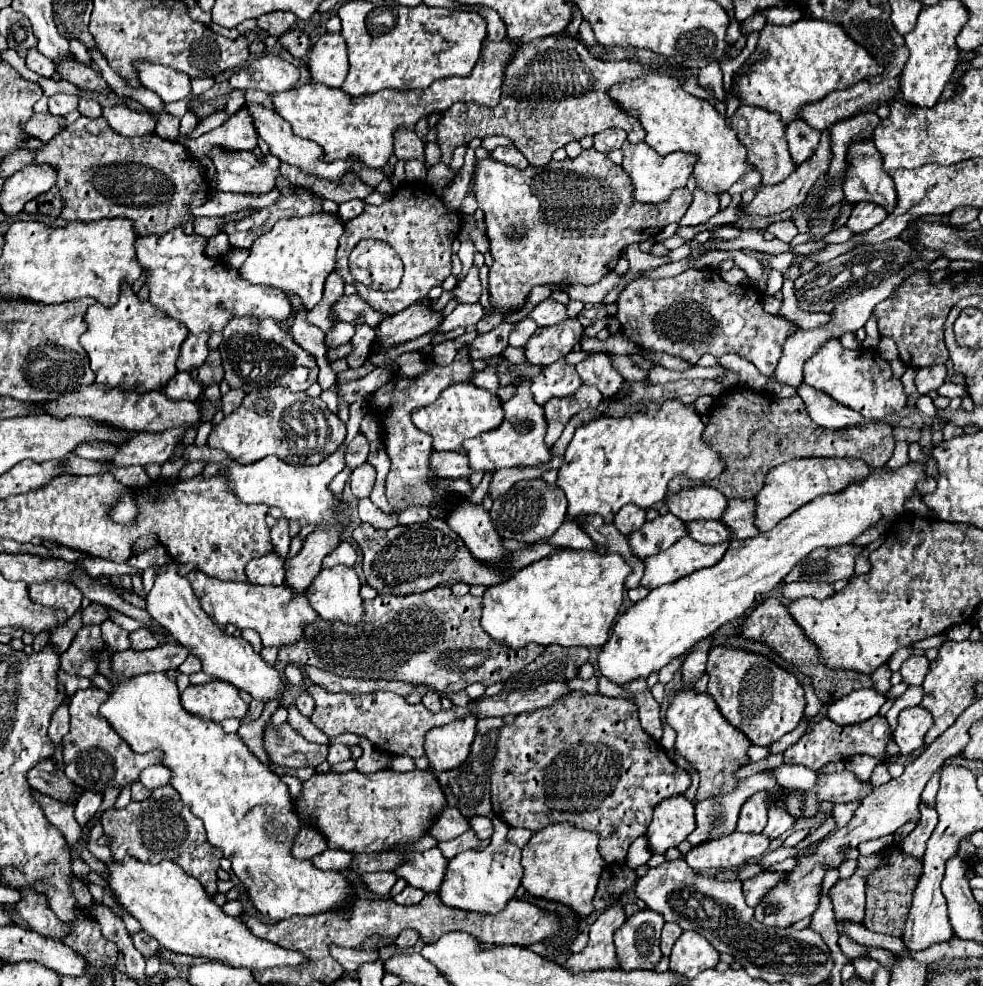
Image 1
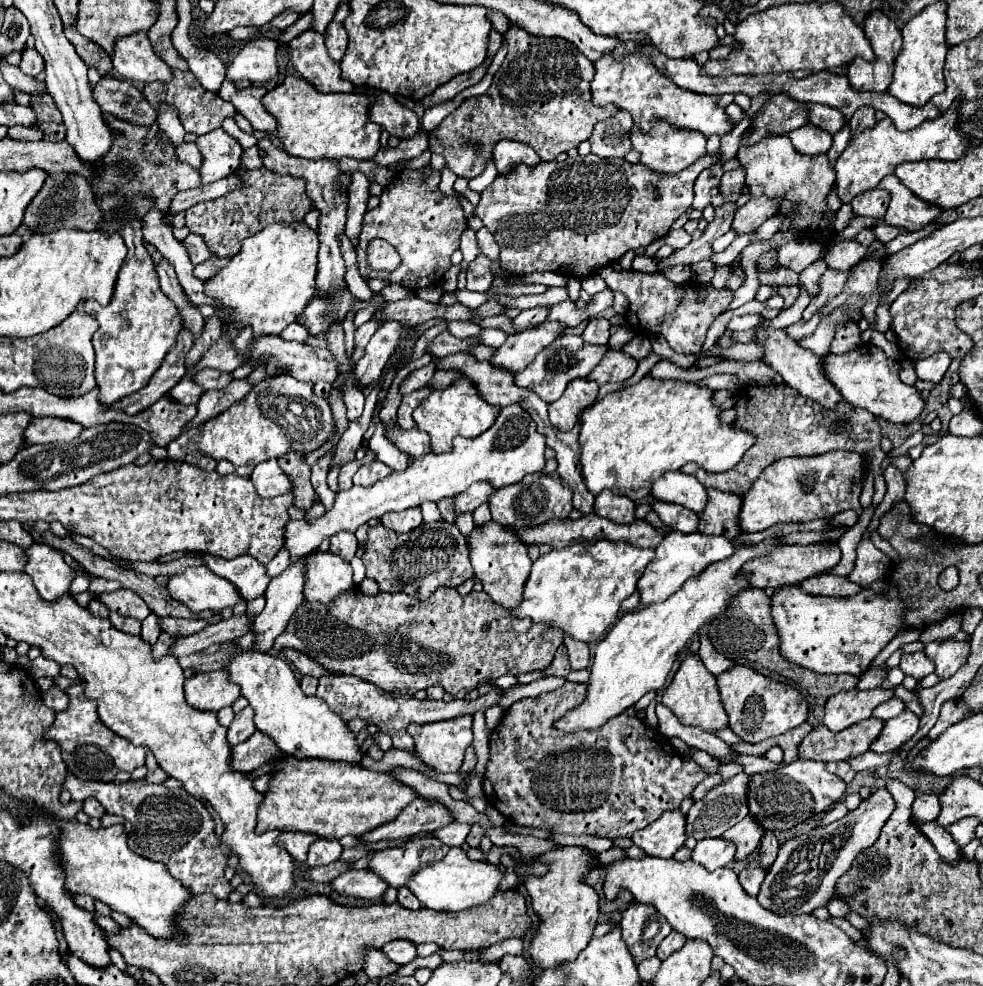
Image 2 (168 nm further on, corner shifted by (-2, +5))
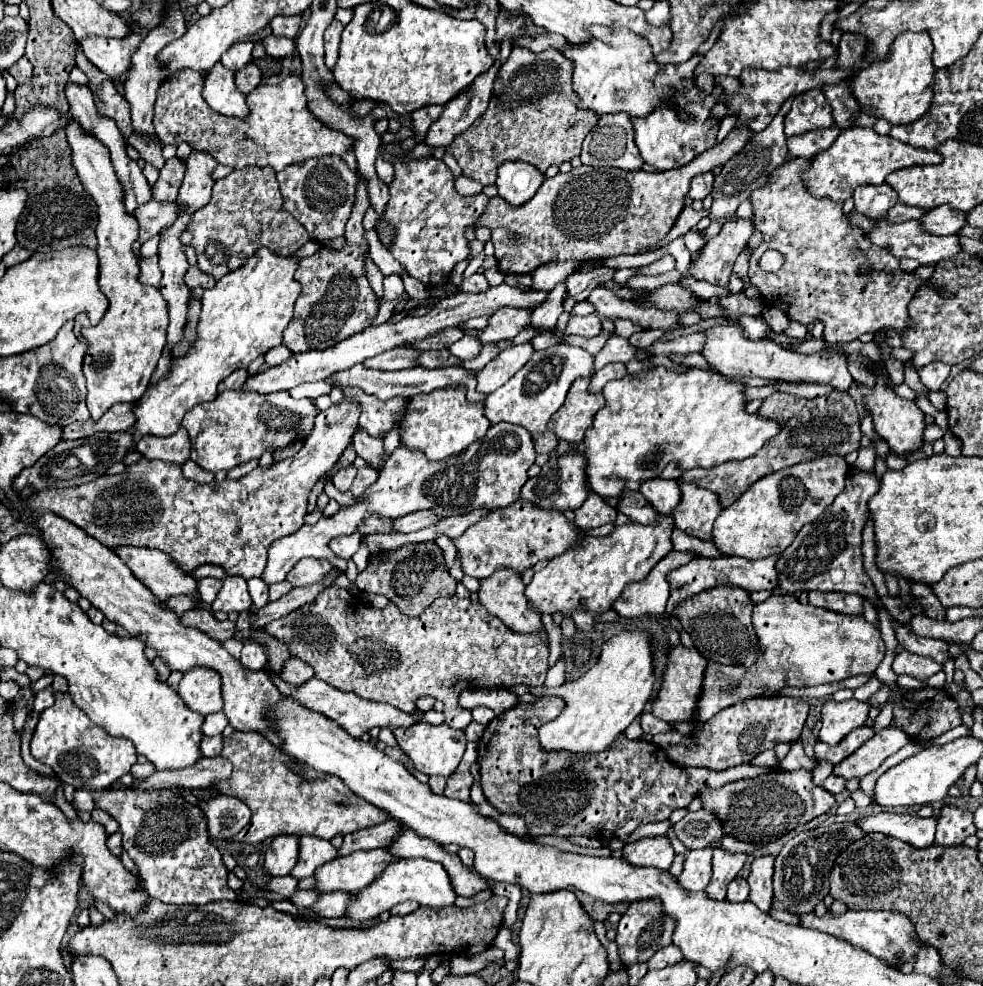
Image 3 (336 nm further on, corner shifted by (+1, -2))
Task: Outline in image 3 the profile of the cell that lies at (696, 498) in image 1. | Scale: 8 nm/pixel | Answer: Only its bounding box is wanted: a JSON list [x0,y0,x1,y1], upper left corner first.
[639,477,679,515]

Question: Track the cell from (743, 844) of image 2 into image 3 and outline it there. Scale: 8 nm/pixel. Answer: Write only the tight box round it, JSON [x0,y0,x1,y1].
[705,849,747,901]

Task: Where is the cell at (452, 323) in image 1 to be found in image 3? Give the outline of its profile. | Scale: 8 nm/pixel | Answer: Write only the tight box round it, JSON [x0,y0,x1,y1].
[479,307,531,343]

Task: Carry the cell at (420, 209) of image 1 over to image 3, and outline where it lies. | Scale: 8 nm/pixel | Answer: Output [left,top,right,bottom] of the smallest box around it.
[381,141,489,287]

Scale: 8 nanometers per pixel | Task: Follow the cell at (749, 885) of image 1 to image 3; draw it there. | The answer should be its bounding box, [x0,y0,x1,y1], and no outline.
[727,877,749,903]

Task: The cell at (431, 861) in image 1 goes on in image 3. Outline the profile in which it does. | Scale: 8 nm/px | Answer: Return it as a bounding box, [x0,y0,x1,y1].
[315,849,397,893]

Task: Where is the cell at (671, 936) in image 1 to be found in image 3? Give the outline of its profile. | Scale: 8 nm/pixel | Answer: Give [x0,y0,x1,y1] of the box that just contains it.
[647,945,685,969]

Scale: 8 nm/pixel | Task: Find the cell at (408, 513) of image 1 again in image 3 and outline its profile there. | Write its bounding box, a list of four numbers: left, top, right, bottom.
[357,515,393,535]

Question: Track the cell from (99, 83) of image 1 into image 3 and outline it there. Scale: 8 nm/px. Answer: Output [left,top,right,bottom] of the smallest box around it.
[129,133,165,169]

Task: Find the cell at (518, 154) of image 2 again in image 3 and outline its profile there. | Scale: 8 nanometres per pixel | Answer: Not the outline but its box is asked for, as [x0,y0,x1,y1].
[497,161,543,207]

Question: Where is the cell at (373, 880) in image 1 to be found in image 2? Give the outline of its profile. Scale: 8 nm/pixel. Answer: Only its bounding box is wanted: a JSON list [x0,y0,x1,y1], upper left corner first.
[332,870,388,898]

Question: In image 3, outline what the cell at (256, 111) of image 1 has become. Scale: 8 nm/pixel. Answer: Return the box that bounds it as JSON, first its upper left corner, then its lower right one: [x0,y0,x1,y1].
[203,63,249,119]

